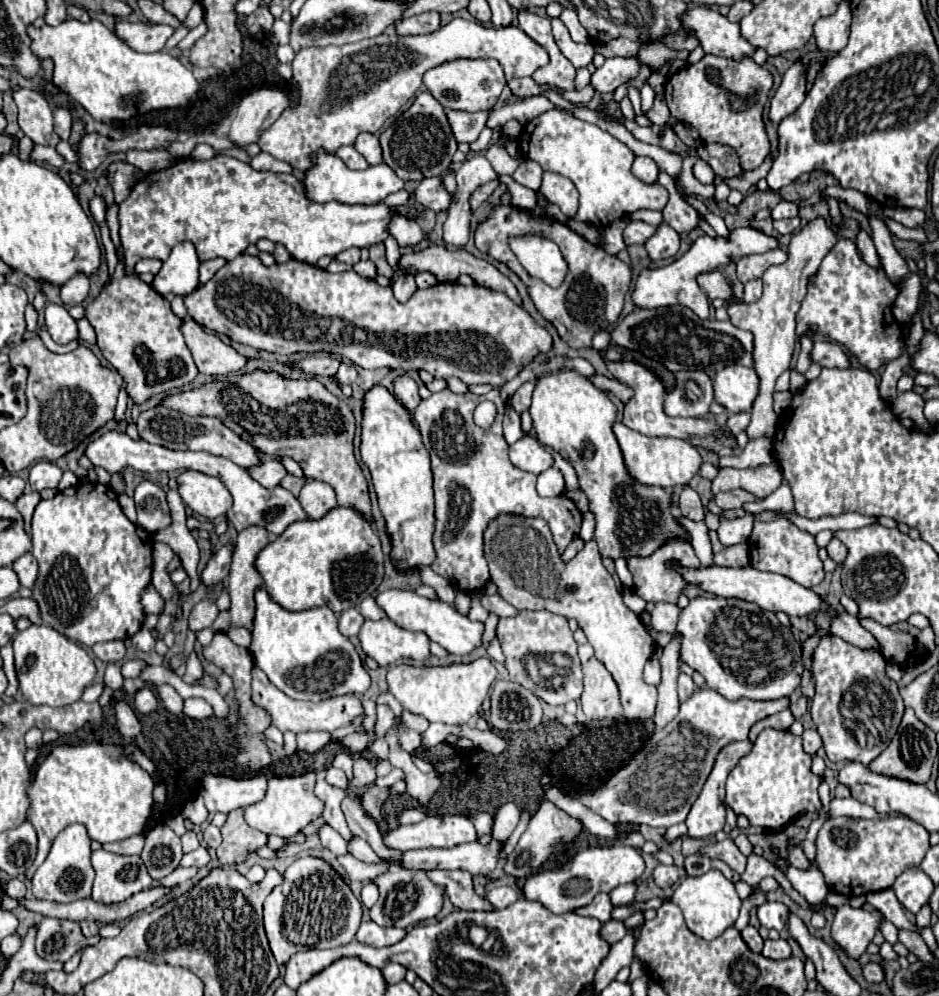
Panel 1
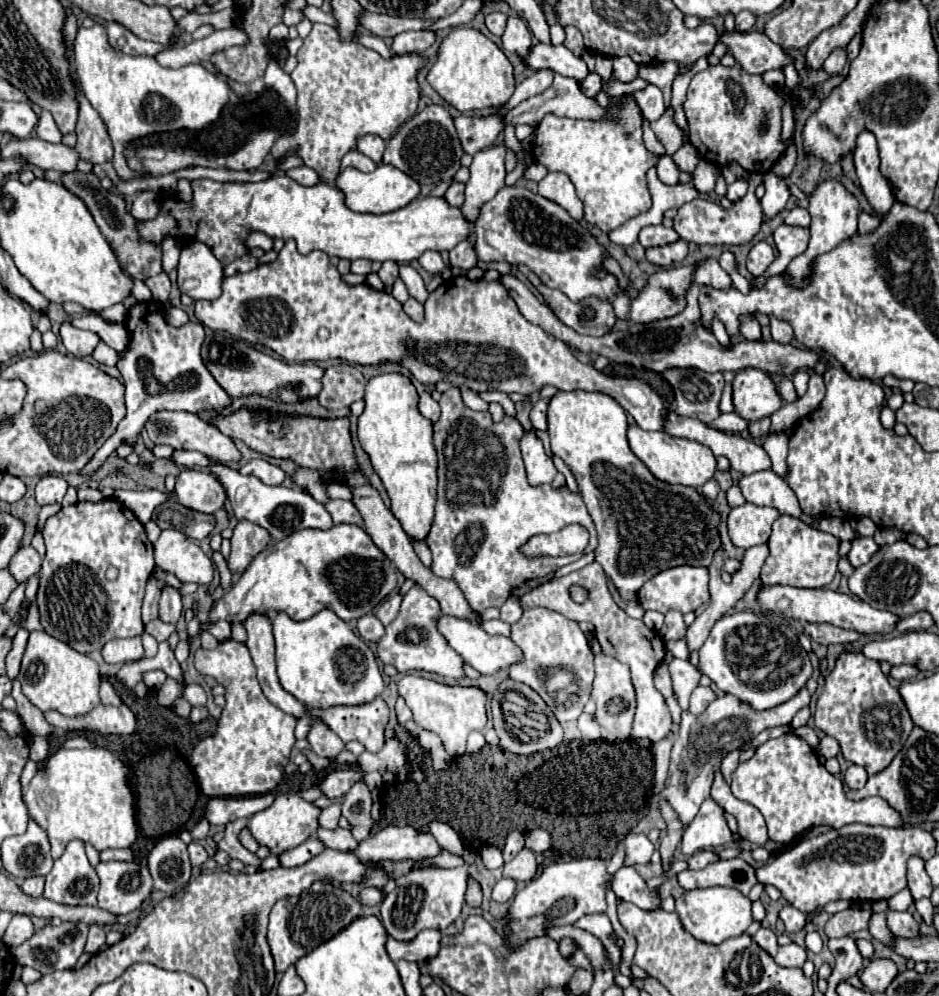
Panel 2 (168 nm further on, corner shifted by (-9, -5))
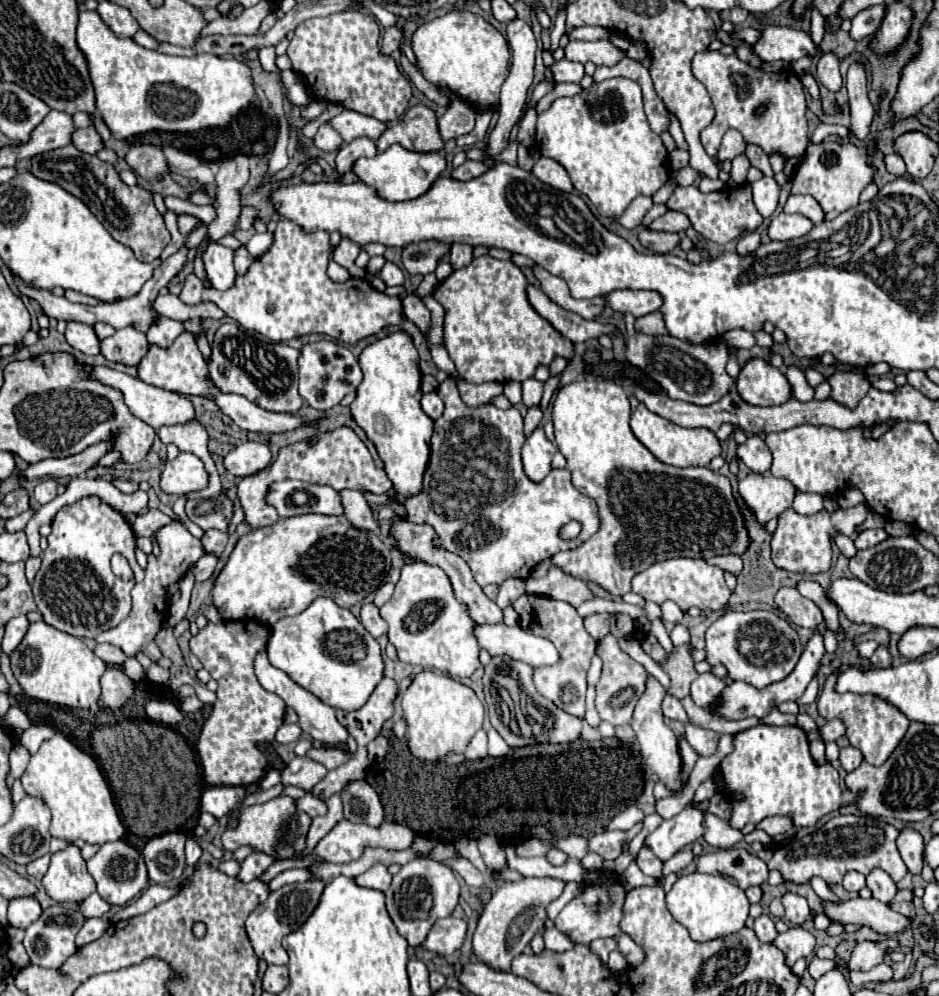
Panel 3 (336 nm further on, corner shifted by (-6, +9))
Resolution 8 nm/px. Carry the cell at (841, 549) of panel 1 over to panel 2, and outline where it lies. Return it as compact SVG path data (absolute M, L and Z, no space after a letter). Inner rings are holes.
M859 537L853 541L853 547L849 551L849 561L853 567L861 567L865 565L875 553L879 551L879 545L875 543L873 537Z

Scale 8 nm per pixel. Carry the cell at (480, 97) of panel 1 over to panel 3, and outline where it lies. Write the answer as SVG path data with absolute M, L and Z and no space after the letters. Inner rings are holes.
M450 11L426 21L414 33L412 49L426 81L448 85L478 109L492 109L498 101L500 87L510 71L510 49L502 33L480 15L470 11Z

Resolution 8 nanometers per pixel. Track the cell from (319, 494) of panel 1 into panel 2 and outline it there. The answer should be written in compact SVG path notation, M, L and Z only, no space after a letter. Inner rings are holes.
M333 499L325 507L331 513L335 525L339 525L339 523L353 523L353 525L359 525L359 527L363 525L363 517L361 517L361 513L357 511L357 507L351 501Z

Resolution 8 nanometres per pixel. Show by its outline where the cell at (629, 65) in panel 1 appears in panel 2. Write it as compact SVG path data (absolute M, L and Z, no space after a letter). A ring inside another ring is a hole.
M589 73L589 77L581 83L581 91L587 95L587 97L593 97L595 93L601 91L601 77L597 73Z

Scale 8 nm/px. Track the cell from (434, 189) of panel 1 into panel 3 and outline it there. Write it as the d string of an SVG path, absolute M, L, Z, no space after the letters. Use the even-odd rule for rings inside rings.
M466 161L460 167L452 169L452 179L456 179L456 181L470 181L474 177L480 177L486 171L488 171L488 167L482 165L480 161Z

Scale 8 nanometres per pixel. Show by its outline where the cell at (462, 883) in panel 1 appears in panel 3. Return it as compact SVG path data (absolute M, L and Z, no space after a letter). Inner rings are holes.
M612 937L599 938L592 941L589 944L590 950L596 954L596 957L600 957L600 961L606 965L608 961L608 953L616 949L616 941Z

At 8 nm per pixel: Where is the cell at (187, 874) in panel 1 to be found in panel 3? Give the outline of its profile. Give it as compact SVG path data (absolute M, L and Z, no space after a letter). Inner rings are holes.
M92 893L84 901L78 903L78 909L80 909L80 913L86 919L90 919L90 917L102 917L104 913L110 911L110 903L106 903L98 893Z

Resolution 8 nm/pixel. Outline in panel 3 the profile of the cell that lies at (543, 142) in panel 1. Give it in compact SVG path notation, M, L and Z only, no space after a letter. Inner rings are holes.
M614 77L594 83L590 89L574 95L572 99L556 99L550 109L538 115L536 145L544 157L556 159L570 175L574 189L586 195L600 215L618 219L630 201L638 195L654 195L668 179L666 147L662 139L650 129L642 107L640 85L626 77Z

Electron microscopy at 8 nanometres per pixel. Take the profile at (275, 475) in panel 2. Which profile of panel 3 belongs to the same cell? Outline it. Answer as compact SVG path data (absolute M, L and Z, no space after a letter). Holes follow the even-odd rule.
M246 441L234 447L224 457L224 467L236 477L248 477L248 475L256 475L258 471L266 469L270 461L272 461L272 453L264 443Z

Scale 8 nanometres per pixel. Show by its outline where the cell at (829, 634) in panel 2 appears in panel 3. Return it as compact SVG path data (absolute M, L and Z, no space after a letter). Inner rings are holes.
M784 587L776 593L776 605L780 611L788 615L788 619L800 627L818 629L818 625L824 623L824 615L816 603L802 597L796 589Z

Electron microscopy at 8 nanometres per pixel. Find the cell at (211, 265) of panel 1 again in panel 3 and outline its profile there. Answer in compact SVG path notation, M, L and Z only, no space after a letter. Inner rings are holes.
M246 245L234 249L234 269L236 269L236 273L246 273L246 269L250 267L252 261L254 261L254 257L246 251Z

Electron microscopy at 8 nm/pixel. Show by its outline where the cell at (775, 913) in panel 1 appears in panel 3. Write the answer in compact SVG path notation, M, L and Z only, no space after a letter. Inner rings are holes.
M788 891L788 893L782 897L782 905L786 907L784 919L786 919L790 925L802 925L802 923L810 917L808 901L806 901L806 897L802 897L802 895L798 895L798 893Z

